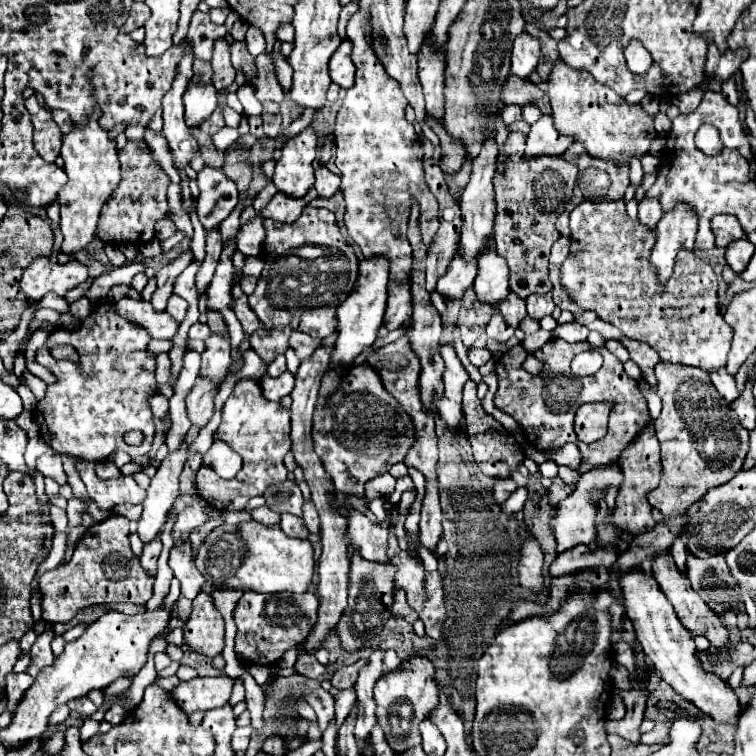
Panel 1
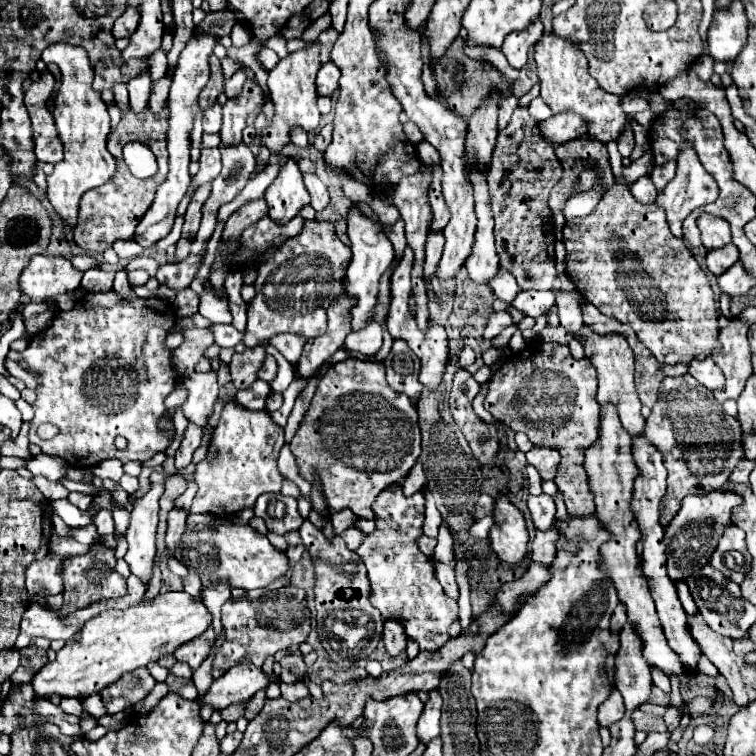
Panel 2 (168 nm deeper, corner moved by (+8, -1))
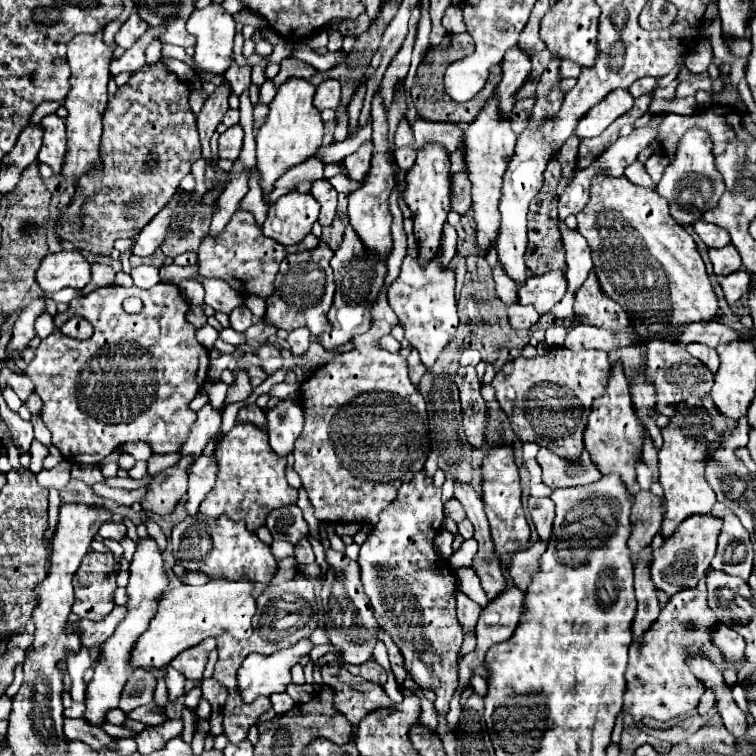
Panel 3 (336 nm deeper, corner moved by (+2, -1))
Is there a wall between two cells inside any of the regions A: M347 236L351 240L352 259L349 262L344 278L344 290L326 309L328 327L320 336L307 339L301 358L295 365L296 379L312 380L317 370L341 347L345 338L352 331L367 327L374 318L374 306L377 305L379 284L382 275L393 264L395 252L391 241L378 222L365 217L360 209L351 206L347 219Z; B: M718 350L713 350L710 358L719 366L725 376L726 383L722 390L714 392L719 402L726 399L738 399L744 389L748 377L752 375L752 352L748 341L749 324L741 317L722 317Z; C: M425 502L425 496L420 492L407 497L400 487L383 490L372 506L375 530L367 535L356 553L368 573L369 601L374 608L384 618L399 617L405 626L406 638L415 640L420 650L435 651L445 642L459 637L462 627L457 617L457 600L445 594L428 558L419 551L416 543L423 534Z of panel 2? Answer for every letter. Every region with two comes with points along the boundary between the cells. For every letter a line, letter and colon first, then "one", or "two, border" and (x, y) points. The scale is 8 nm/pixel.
A: two, border (343, 290), (354, 301), (348, 310), (351, 329)
B: one
C: one

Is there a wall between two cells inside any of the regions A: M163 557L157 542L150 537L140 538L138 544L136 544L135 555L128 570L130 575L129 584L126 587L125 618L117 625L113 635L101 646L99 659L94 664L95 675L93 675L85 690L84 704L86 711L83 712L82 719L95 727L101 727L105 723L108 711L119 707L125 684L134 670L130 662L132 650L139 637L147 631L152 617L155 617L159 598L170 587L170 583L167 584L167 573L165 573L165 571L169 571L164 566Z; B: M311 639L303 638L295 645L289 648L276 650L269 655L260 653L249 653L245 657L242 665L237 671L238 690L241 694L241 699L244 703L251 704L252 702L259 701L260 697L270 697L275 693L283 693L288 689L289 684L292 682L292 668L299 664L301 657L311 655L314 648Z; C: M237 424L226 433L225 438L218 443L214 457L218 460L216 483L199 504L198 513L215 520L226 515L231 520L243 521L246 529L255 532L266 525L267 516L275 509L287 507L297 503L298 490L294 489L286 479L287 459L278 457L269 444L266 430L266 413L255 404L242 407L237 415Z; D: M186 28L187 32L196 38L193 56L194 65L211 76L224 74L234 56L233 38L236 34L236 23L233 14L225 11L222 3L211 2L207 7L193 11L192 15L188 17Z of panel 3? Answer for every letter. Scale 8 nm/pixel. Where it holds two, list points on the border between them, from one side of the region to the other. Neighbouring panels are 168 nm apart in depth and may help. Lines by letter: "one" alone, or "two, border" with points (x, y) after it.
A: one
B: one
C: two, border (237, 422), (252, 423), (265, 430)
D: one

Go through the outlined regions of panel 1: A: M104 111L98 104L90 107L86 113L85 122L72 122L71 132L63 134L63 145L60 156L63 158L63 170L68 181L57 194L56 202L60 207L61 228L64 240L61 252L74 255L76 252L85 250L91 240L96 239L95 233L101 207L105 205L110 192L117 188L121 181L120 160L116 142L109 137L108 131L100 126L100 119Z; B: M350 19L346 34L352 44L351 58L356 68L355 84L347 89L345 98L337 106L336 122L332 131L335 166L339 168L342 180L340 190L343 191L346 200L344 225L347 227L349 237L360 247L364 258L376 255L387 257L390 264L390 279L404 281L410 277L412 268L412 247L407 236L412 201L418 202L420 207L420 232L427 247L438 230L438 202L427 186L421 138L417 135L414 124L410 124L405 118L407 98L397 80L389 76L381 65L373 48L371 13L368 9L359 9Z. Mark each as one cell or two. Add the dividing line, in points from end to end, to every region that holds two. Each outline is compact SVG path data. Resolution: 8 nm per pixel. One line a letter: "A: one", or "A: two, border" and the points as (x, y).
A: one
B: one

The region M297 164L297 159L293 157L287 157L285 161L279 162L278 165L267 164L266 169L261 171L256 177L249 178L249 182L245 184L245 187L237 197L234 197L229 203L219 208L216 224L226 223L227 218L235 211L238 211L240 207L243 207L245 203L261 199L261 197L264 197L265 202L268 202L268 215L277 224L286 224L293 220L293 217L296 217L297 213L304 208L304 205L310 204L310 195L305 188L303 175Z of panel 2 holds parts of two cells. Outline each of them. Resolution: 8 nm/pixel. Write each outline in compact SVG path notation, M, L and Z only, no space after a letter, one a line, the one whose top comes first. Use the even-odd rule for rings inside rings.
M287 157L275 180L265 190L268 215L277 224L286 224L293 220L304 205L310 204L310 195L297 164L297 159Z
M282 163L277 165L268 165L266 169L261 171L256 177L249 178L249 182L245 184L241 193L234 197L226 205L222 205L218 210L216 224L226 223L227 218L230 217L235 211L238 211L240 207L243 207L245 203L250 203L256 199L264 197L265 190L273 183L275 177L278 175L278 171L281 168Z

